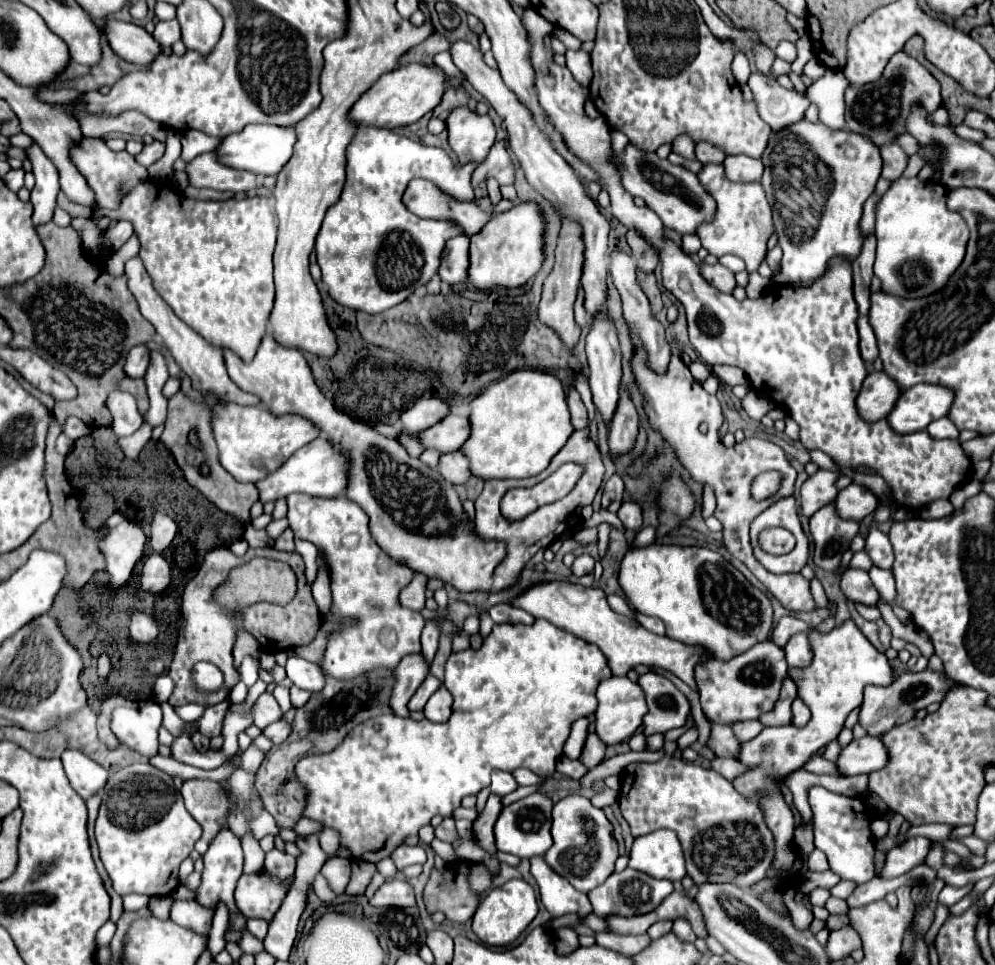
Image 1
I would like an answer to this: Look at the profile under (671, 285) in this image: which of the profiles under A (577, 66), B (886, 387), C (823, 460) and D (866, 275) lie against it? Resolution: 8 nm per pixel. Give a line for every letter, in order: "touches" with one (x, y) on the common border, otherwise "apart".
A: touches (574, 77)
B: touches (856, 407)
C: touches (826, 454)
D: touches (852, 289)

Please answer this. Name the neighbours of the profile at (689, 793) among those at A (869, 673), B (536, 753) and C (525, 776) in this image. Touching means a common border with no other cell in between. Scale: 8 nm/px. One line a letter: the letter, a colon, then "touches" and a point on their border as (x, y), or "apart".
A: touches (763, 819)
B: apart
C: apart

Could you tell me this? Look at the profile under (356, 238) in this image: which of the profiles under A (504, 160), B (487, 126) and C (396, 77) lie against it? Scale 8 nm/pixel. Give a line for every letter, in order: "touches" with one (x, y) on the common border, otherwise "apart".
A: touches (470, 177)
B: touches (463, 164)
C: touches (377, 128)

